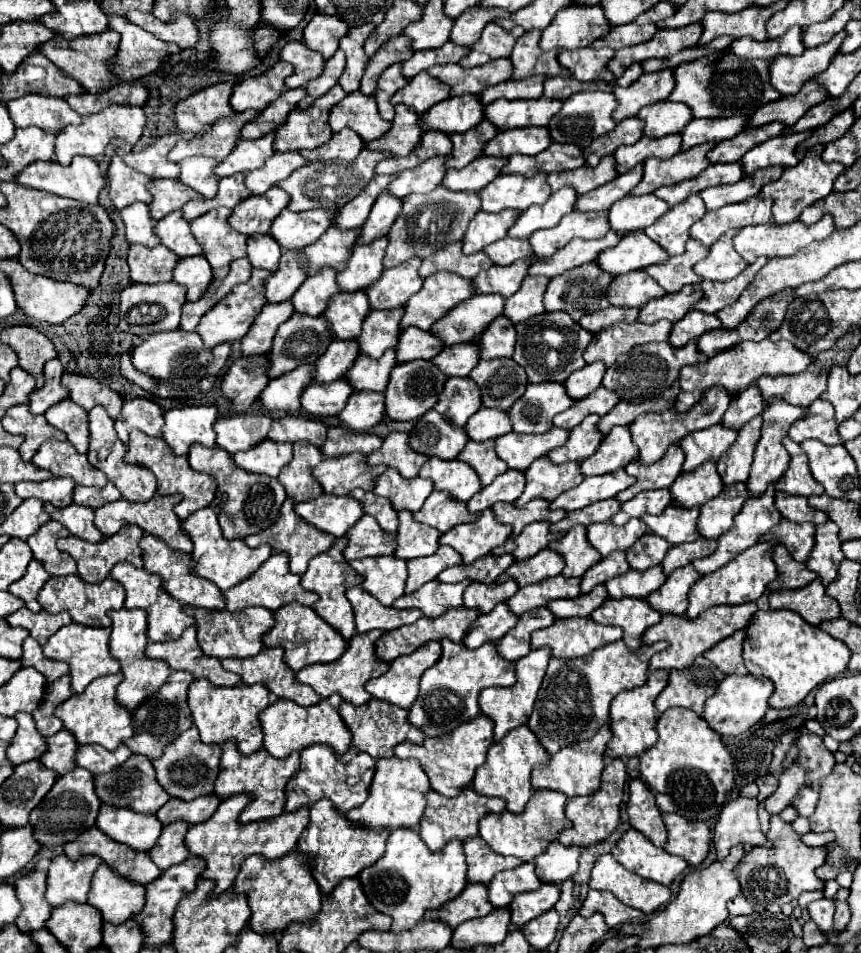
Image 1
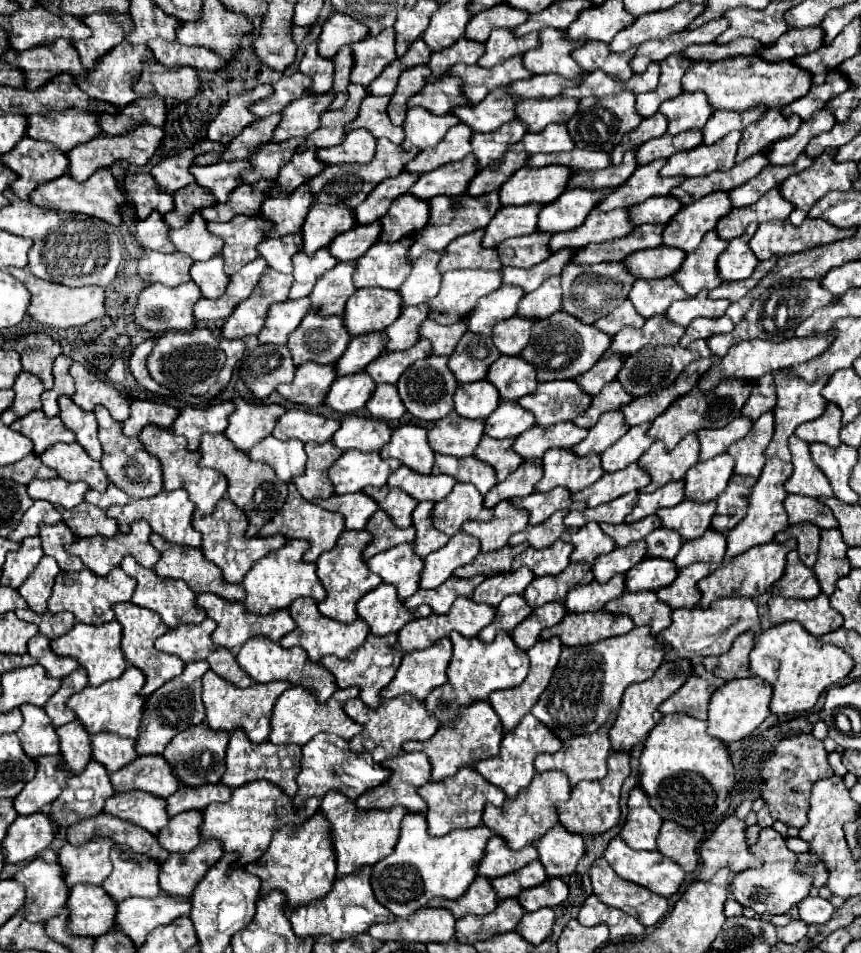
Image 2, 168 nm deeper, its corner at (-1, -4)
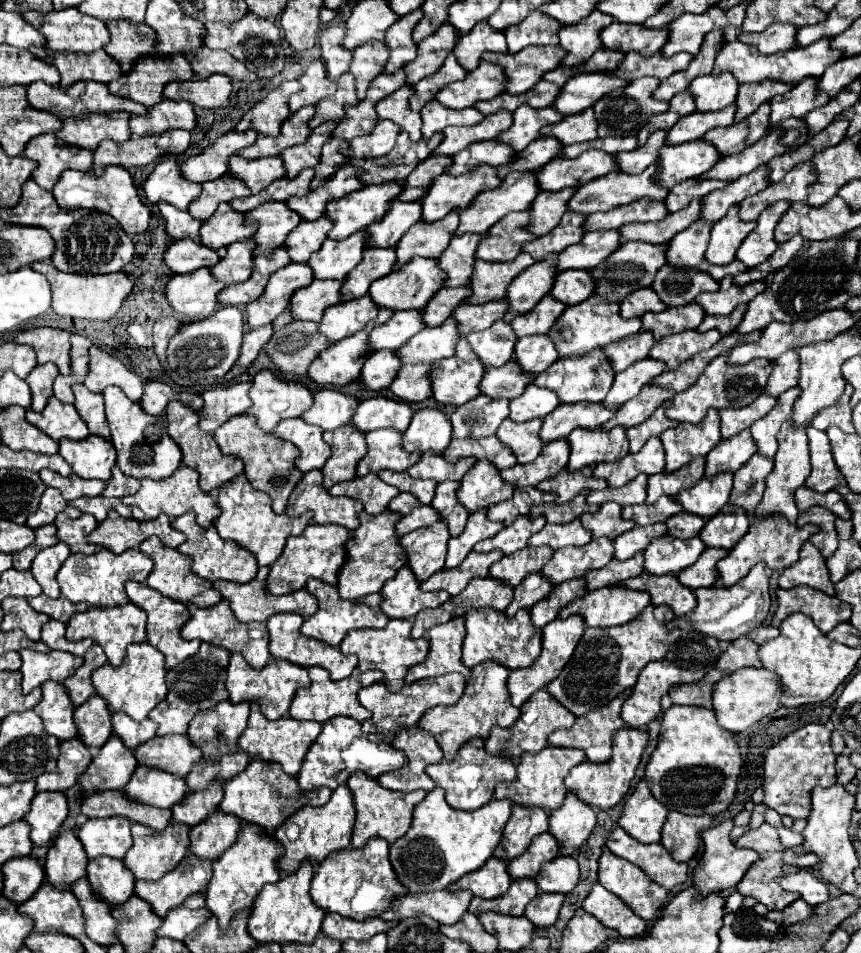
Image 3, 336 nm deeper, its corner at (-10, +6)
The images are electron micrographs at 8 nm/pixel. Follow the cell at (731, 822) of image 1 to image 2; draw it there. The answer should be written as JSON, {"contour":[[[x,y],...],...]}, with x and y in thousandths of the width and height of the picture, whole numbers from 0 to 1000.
{"contour":[[[844,856],[830,873],[814,886],[814,913],[810,923],[821,925],[835,911],[847,911],[858,917],[870,911],[882,911],[884,900],[872,898],[865,886],[865,863],[854,856]]]}

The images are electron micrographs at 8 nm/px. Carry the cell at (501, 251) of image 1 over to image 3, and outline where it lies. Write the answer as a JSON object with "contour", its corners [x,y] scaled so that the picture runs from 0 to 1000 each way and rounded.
{"contour":[[[657,222],[653,227],[650,235],[641,243],[636,243],[636,246],[623,250],[623,252],[616,252],[616,256],[609,256],[606,264],[618,267],[620,273],[630,273],[636,267],[650,264],[657,258],[669,256],[669,252],[676,250],[676,246],[678,246],[676,235],[678,235],[678,227],[676,225]]]}

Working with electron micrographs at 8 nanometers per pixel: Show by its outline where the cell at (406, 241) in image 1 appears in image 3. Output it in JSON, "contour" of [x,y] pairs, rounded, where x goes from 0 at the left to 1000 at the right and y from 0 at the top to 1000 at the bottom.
{"contour":[[[595,180],[595,183],[590,183],[590,185],[583,189],[583,193],[581,193],[578,197],[557,201],[544,216],[532,218],[532,222],[534,222],[534,235],[532,235],[532,239],[527,241],[527,246],[530,246],[530,248],[541,246],[541,243],[546,243],[546,246],[564,246],[567,239],[569,239],[571,235],[576,235],[576,233],[578,233],[583,227],[588,227],[590,222],[613,220],[625,201],[627,201],[627,197],[625,197],[625,191],[623,191],[620,180]]]}

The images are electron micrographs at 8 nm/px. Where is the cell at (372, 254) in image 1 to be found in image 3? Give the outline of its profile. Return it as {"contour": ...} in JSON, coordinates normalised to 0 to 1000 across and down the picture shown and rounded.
{"contour":[[[530,220],[502,235],[490,233],[479,235],[479,239],[465,250],[465,256],[460,256],[460,277],[455,283],[465,283],[481,269],[509,271],[511,264],[520,258],[530,237],[532,237]]]}

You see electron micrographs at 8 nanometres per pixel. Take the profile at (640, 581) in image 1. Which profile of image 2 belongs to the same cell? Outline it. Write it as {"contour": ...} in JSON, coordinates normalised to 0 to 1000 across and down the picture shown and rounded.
{"contour":[[[747,586],[738,596],[733,596],[726,602],[726,617],[731,621],[744,621],[744,619],[758,619],[779,613],[786,607],[786,596],[782,588],[770,586]]]}

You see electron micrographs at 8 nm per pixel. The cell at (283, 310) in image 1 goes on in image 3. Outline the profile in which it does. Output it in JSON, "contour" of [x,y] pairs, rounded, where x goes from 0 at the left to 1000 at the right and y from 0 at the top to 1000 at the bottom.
{"contour":[[[365,294],[358,302],[339,308],[337,329],[341,336],[365,336],[374,334],[376,323],[395,317],[395,298],[388,294]]]}

